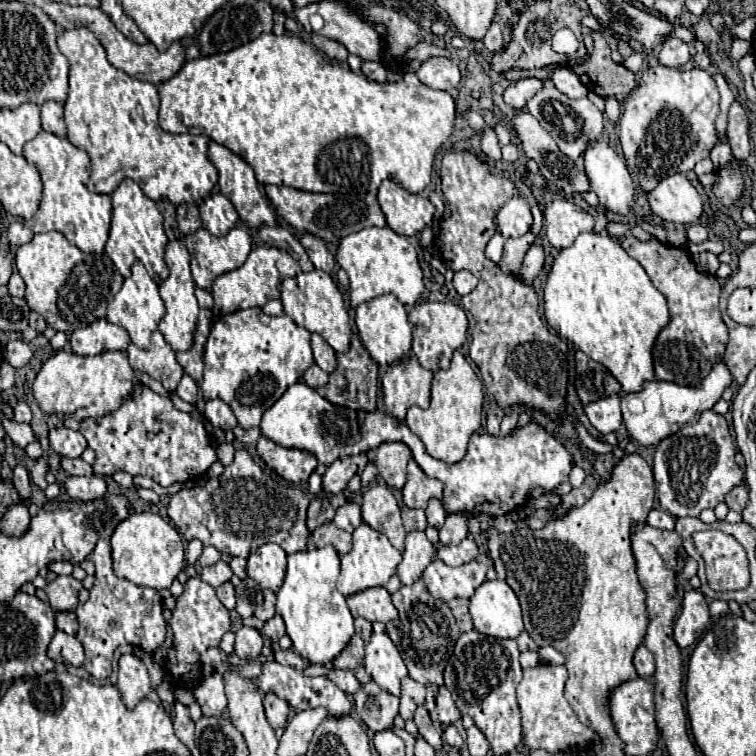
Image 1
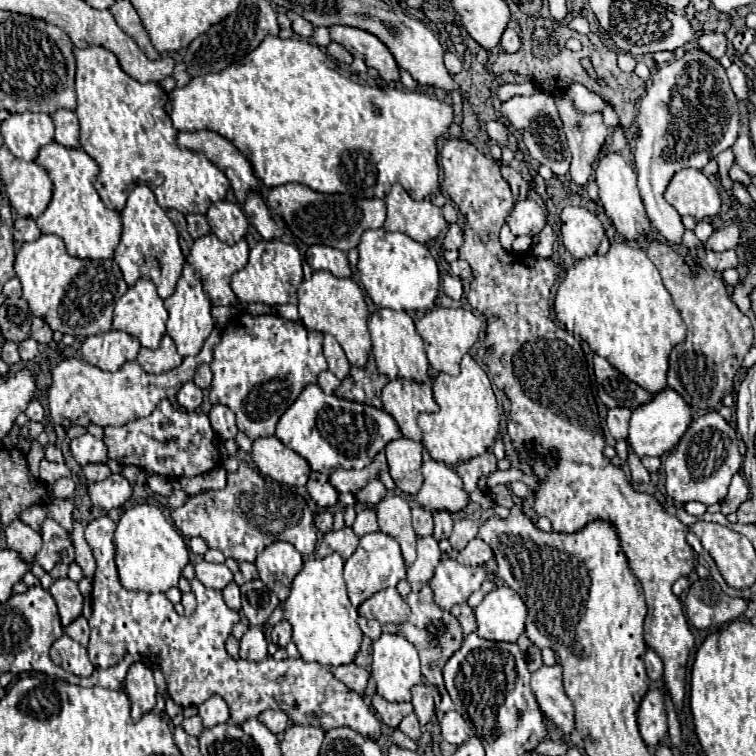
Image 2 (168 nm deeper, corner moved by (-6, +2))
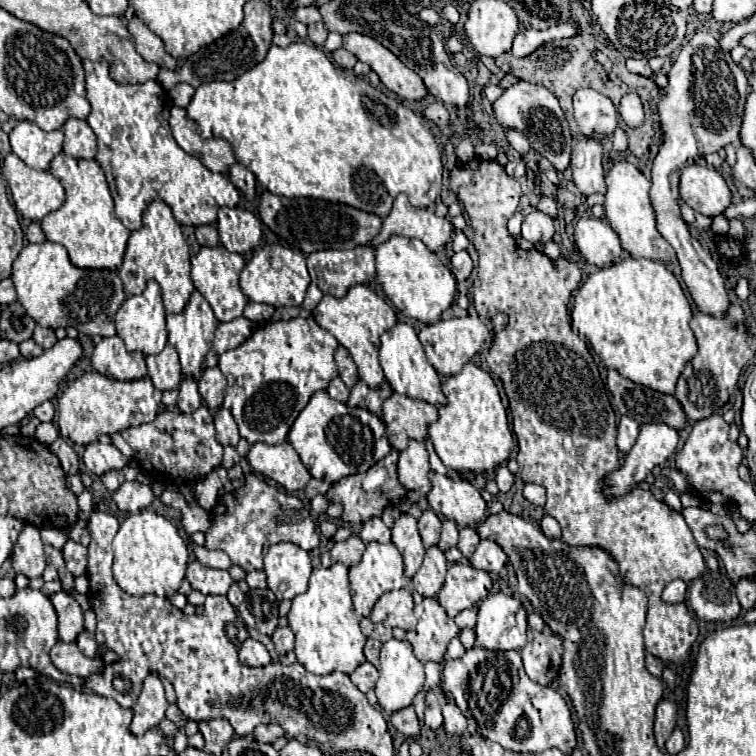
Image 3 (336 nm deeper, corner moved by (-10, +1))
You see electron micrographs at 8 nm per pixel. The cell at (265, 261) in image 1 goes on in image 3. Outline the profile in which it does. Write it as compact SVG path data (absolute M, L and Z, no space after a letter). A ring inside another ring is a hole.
M278 243L264 245L254 251L252 259L240 273L240 289L254 303L268 303L274 307L300 307L310 283L306 258L302 252Z

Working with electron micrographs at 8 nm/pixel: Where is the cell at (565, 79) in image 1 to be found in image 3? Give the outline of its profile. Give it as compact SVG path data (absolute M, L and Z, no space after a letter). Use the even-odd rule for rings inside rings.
M578 89L574 93L574 119L576 119L582 135L590 135L590 133L596 131L596 133L600 133L604 137L604 135L610 135L616 129L618 111L616 111L616 107L612 105L612 101L606 95L600 95L594 89Z

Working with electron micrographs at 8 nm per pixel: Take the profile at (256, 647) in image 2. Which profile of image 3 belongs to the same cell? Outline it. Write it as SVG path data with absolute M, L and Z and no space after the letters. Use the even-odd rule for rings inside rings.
M248 637L242 643L242 647L240 647L240 661L244 665L250 665L250 667L264 667L264 665L272 663L272 659L268 655L268 649L260 641L256 641L252 637Z

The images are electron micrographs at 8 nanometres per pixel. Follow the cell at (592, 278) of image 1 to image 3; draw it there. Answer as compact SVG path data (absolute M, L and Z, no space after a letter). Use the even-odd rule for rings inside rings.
M626 255L610 267L598 269L588 275L588 279L580 283L574 295L574 307L570 315L572 325L590 341L596 355L604 361L608 369L616 369L622 377L660 393L674 393L684 365L696 353L694 333L688 325L692 317L692 307L684 291L680 289L678 279L662 263L652 259L634 259Z

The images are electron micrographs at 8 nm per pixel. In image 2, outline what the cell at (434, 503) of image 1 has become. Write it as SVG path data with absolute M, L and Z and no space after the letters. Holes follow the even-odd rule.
M446 510L434 512L434 538L440 542L452 532L452 514Z

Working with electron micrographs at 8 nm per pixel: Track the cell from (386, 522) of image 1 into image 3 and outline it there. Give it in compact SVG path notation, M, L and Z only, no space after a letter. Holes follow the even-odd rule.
M400 513L396 517L392 527L392 543L400 549L404 557L404 573L412 577L420 569L424 553L426 553L418 527L416 527L416 519L412 515Z

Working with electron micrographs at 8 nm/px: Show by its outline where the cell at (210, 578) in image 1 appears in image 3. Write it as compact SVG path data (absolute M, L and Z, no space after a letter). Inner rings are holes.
M192 561L186 569L186 579L192 589L198 589L204 595L226 595L234 579L224 569L212 569L202 565L200 561Z

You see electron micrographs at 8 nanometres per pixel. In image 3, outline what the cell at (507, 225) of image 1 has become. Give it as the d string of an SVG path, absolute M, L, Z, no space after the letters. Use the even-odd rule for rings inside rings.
M532 211L524 217L522 237L530 243L548 243L554 235L554 221L542 211Z

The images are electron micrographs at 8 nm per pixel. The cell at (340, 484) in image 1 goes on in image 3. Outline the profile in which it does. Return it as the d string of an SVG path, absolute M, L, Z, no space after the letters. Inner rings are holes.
M392 449L382 461L378 461L366 473L356 473L356 475L342 477L340 481L336 481L330 487L326 497L330 501L340 501L344 505L342 521L362 523L362 521L366 521L366 519L370 519L374 515L380 515L386 505L392 505L394 501L398 501L398 499L402 499L406 495L406 489L402 487L402 483L398 481L398 475L396 475L396 461L398 461L398 451Z

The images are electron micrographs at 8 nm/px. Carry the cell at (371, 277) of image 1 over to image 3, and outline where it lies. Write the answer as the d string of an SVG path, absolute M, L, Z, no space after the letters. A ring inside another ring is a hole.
M392 235L388 241L374 247L376 281L390 303L404 315L422 323L440 319L456 297L456 279L450 269L432 253L420 239Z

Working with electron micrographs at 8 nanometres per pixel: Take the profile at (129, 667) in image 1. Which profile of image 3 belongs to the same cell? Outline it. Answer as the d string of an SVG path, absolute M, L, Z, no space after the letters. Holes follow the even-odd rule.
M148 675L144 679L142 691L132 707L134 711L134 719L130 725L130 731L134 735L142 735L144 731L158 727L158 723L164 719L168 701L164 695L164 685L156 675Z

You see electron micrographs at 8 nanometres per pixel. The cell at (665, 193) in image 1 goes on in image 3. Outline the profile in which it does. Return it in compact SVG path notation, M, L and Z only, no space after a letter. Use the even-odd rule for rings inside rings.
M690 165L680 175L680 197L696 213L706 217L720 215L730 203L732 193L716 169Z

